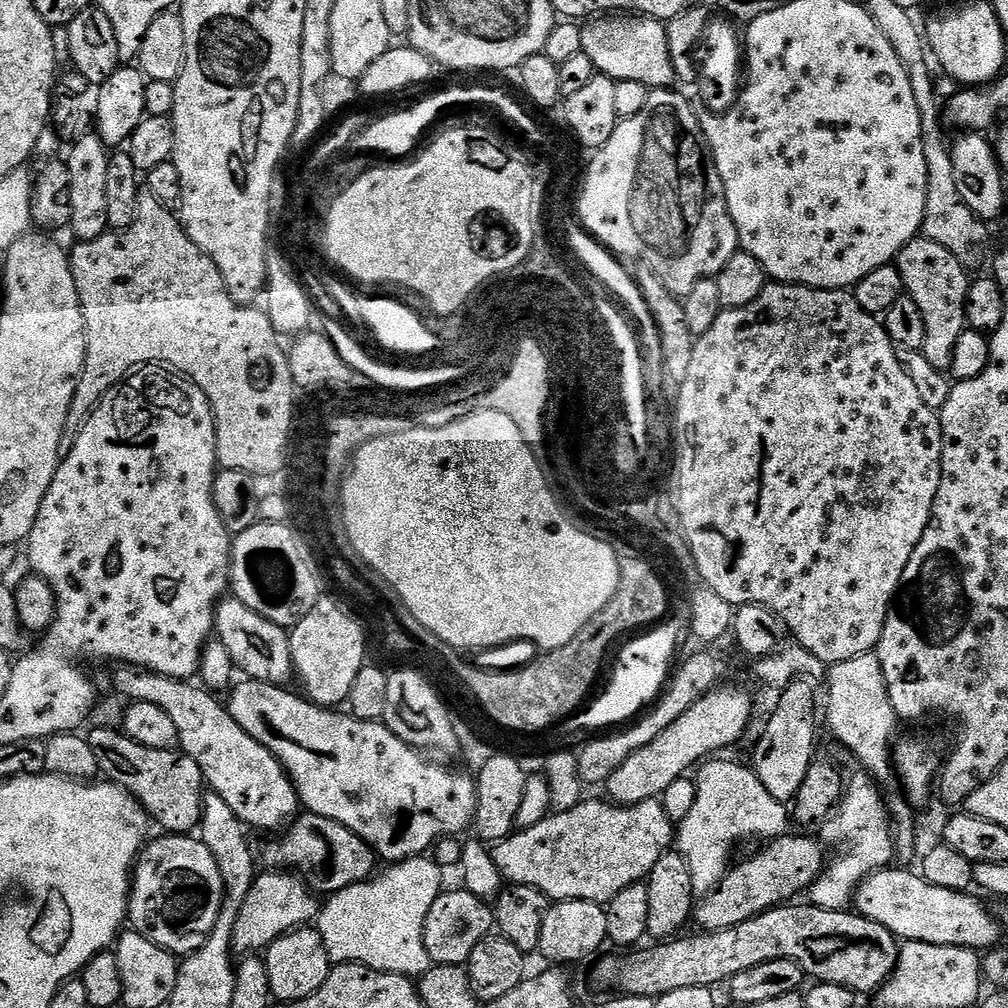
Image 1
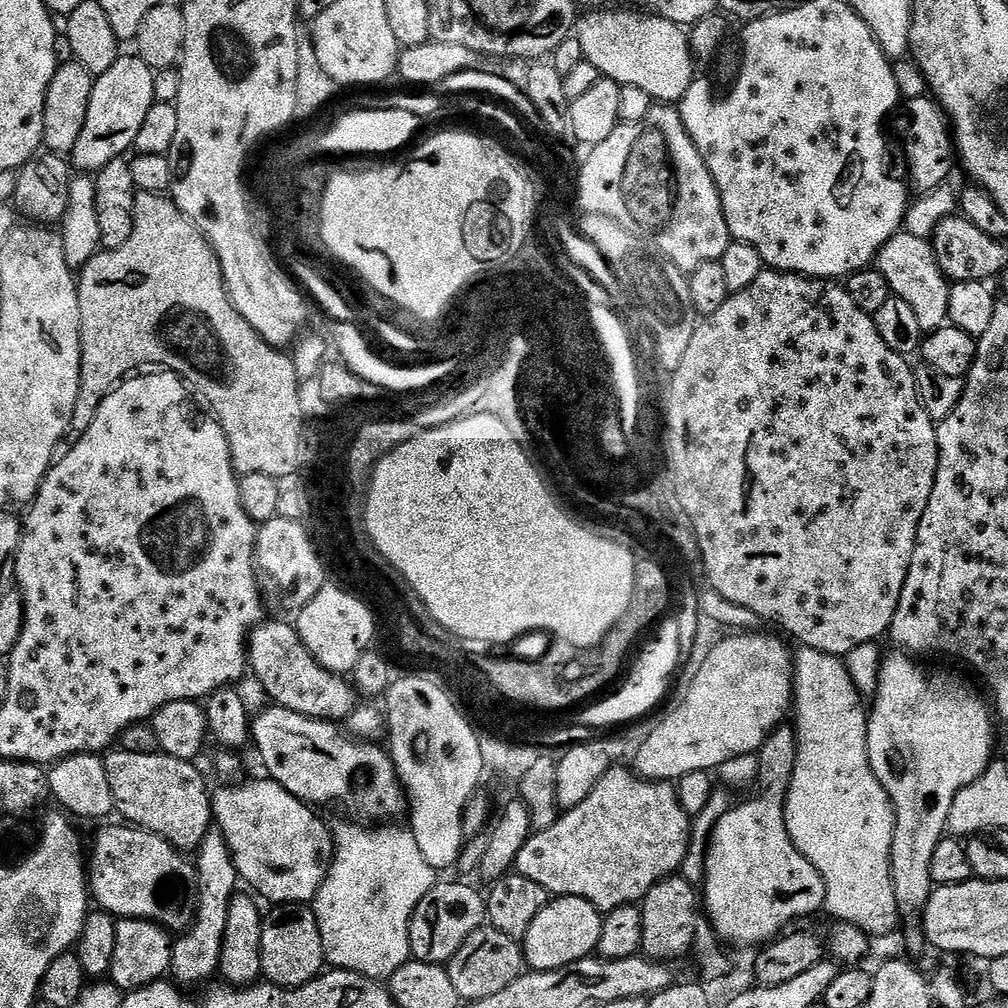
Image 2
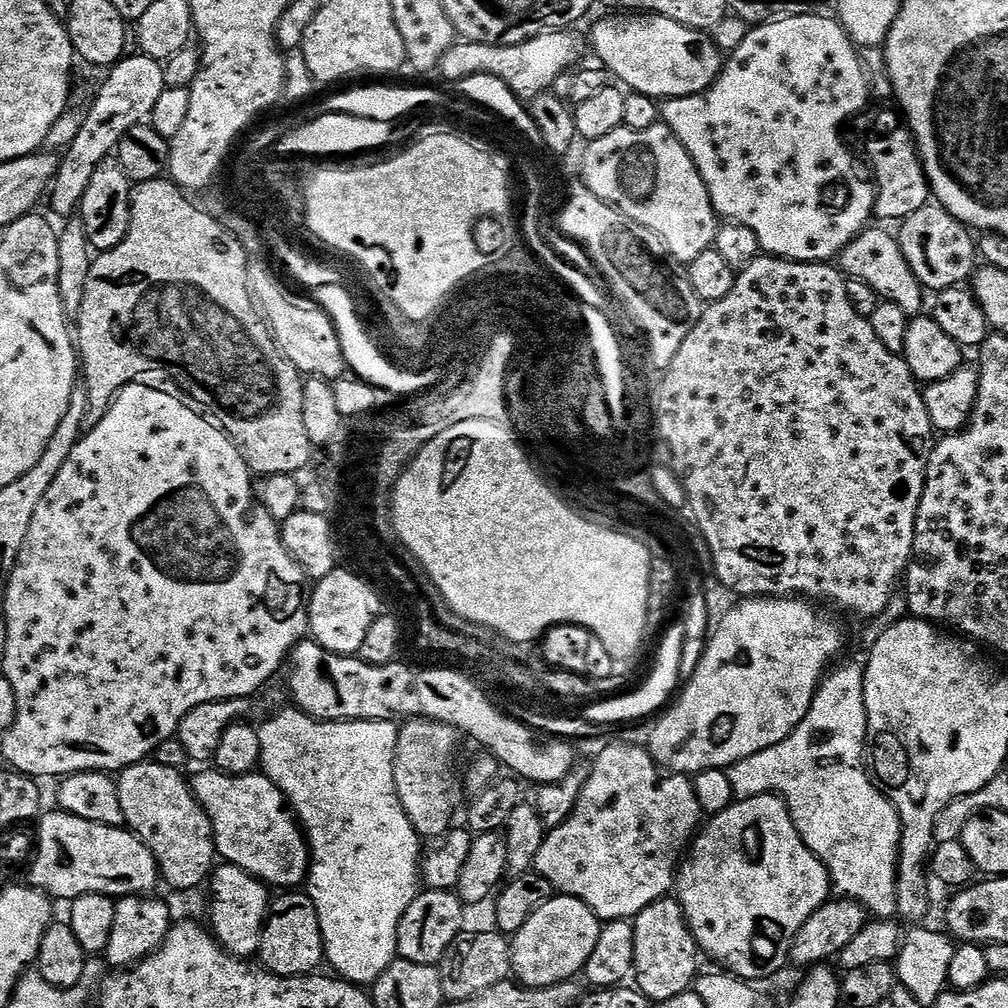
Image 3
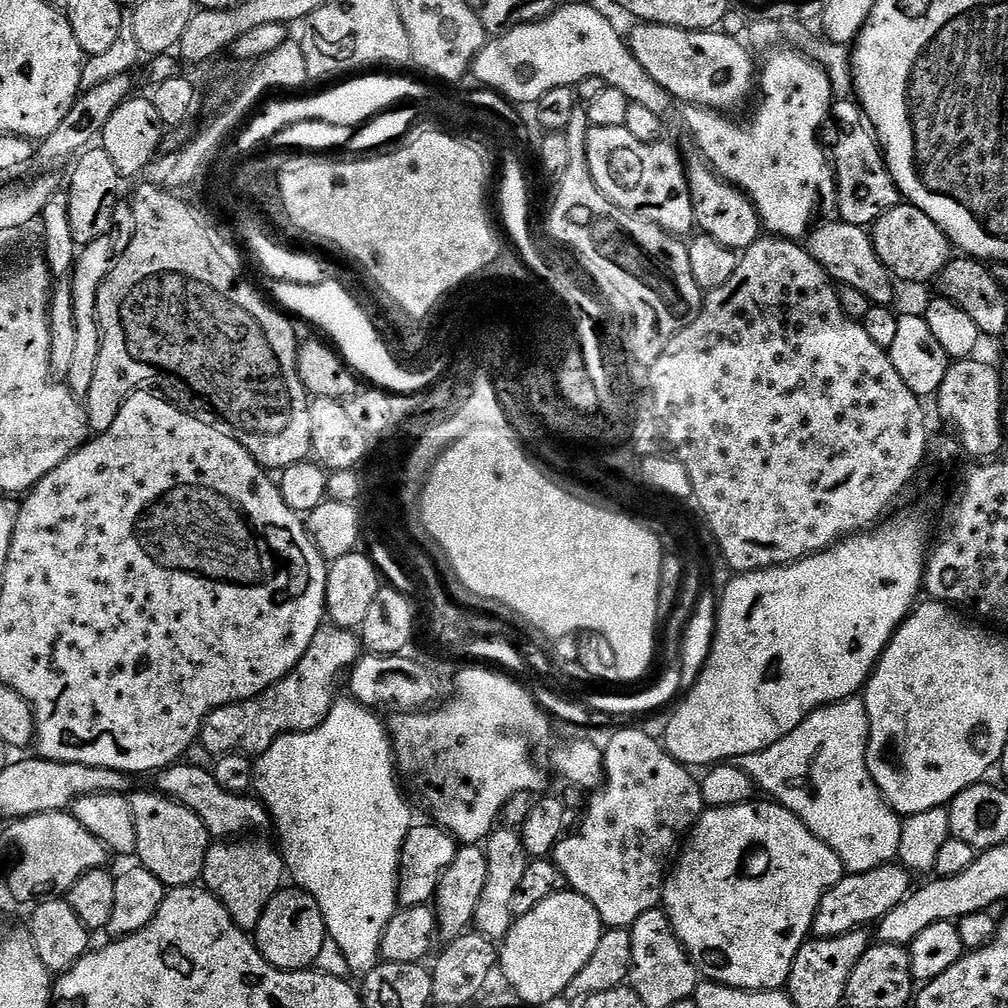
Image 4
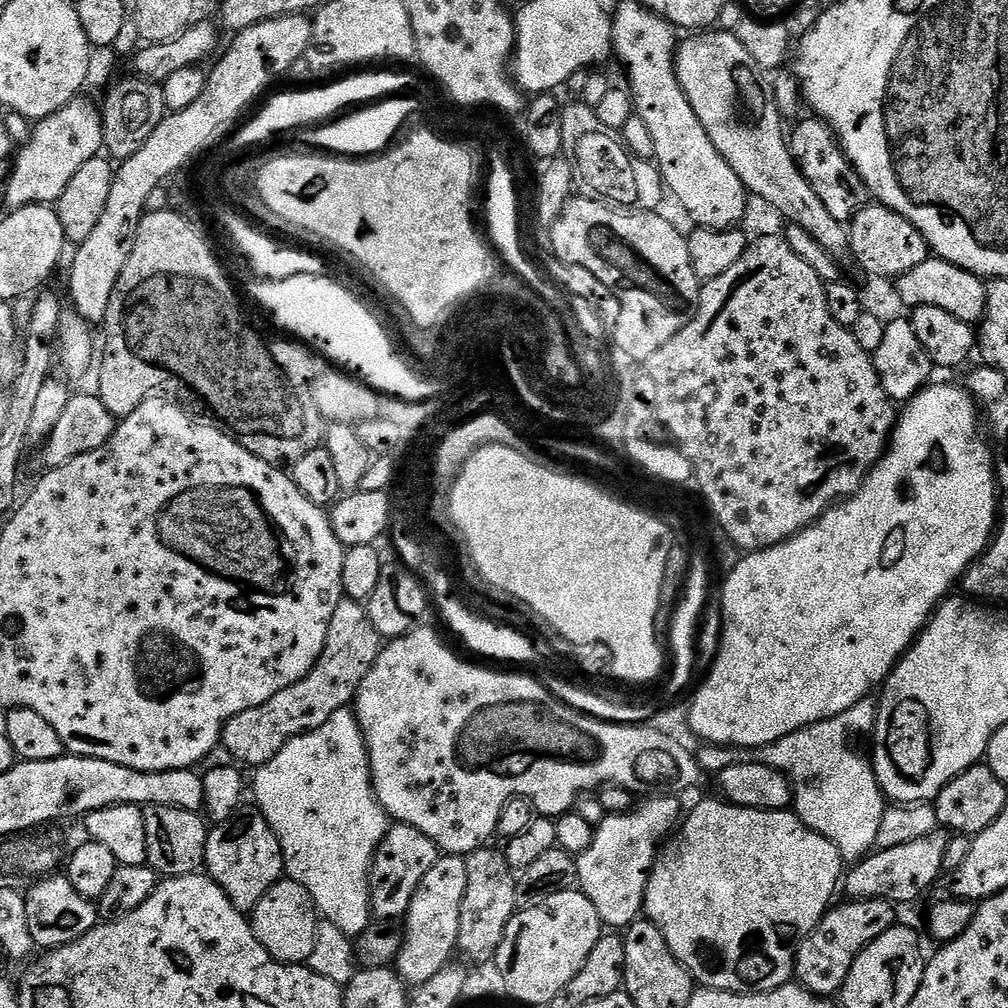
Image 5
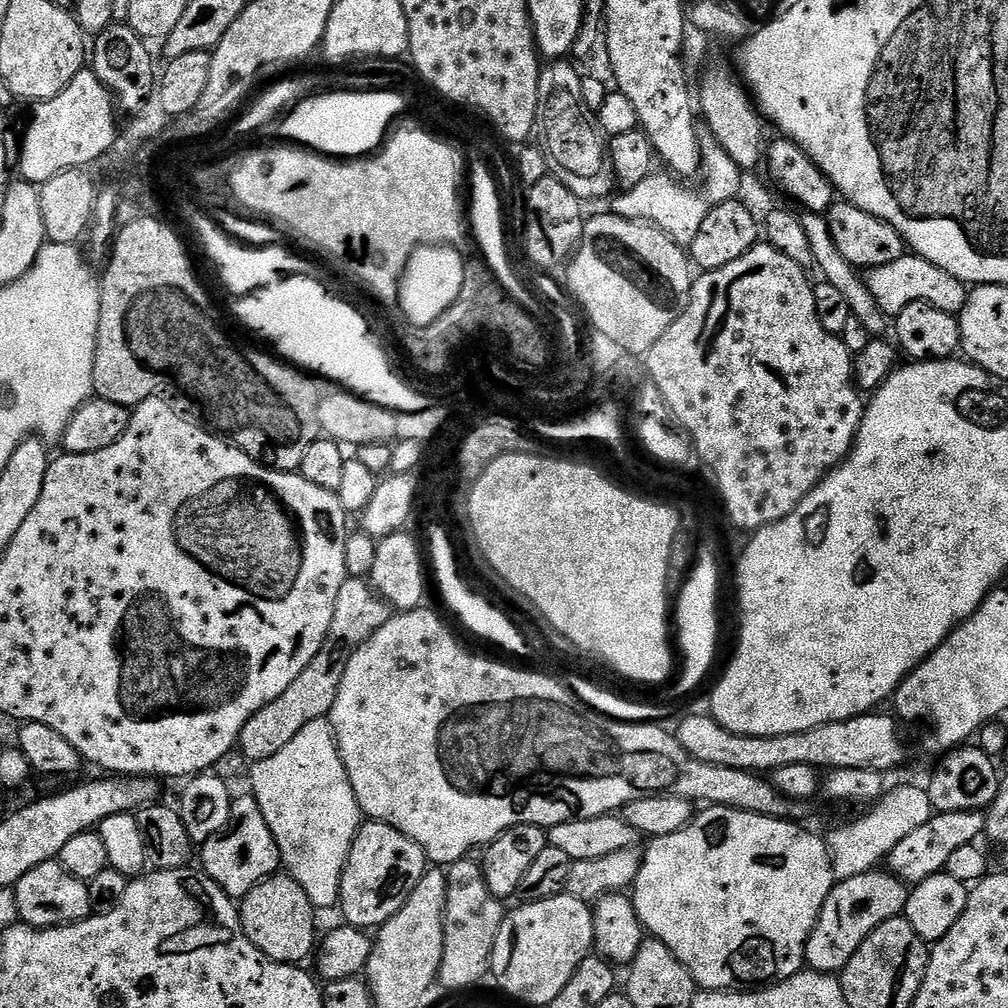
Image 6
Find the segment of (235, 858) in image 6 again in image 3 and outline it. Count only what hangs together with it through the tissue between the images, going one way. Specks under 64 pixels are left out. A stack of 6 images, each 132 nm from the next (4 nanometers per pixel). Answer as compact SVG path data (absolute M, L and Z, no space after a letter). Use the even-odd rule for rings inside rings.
M221 863L210 877L212 884L212 924L210 931L232 956L252 958L259 953L264 921L270 911L269 885L246 874L233 864Z

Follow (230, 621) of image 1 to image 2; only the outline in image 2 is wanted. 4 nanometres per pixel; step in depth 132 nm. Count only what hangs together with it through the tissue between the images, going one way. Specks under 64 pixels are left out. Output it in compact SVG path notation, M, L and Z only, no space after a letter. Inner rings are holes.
M270 620L260 623L248 637L248 666L251 675L256 675L265 694L272 699L269 701L277 708L294 710L294 714L302 714L306 718L347 721L358 707L355 687L343 675L326 670L326 666L317 662L310 650L306 650L291 623L279 624L276 620Z

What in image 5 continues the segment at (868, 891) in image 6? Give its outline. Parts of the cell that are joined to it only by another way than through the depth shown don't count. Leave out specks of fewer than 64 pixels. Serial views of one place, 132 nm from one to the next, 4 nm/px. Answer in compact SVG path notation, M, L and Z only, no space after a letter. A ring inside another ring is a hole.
M887 900L843 903L829 907L828 913L796 951L795 983L815 996L835 997L846 982L846 974L850 974L850 966L854 966L854 958L858 958L858 954L862 954L862 950L866 950L866 946L870 946L878 934L886 934L886 930L897 923L897 909Z

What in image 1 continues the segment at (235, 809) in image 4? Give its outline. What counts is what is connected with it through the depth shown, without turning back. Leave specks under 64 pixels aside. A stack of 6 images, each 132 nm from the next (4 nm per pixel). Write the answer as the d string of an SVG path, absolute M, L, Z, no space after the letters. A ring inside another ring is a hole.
M311 814L297 815L279 833L279 836L280 840L272 840L265 846L264 856L262 852L263 863L265 860L268 863L265 865L269 869L291 872L301 877L304 883L317 894L331 894L343 888L348 888L352 884L359 884L369 879L377 871L378 857L371 846L362 838L358 838L358 834L354 834L346 826L342 826L330 818L322 818Z

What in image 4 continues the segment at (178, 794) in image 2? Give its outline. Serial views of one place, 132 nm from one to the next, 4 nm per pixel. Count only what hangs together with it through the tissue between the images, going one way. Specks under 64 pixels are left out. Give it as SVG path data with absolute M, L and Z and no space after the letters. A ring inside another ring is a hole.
M155 790L131 793L130 810L134 810L134 830L138 833L138 846L134 856L135 859L140 859L137 860L139 867L150 870L150 874L154 874L154 878L158 878L165 889L193 887L203 877L206 854L210 847L210 837L206 826L202 826L202 818L198 818L194 810Z

